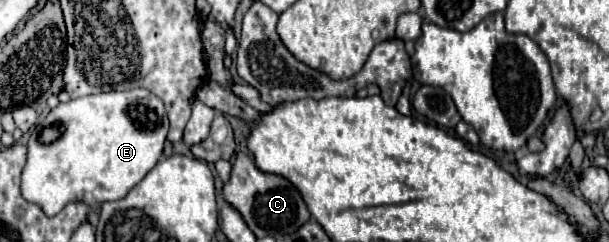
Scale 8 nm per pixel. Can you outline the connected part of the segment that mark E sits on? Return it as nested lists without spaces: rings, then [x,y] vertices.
[[[144,88],[124,92],[104,92],[60,102],[50,114],[30,130],[28,160],[22,170],[22,196],[42,208],[46,216],[58,214],[68,202],[98,206],[108,200],[120,200],[136,186],[162,156],[168,134],[168,118],[160,98]]]

